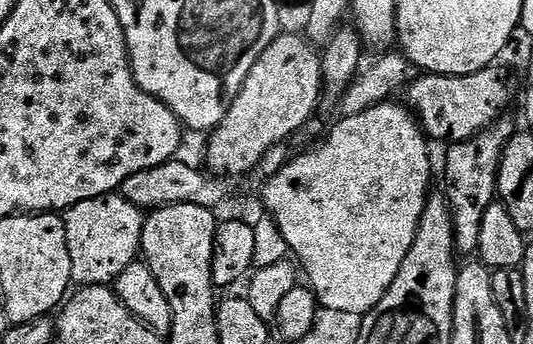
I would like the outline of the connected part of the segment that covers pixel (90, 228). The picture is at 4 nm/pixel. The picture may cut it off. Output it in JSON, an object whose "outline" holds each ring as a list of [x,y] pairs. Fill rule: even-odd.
{"outline":[[[118,192],[106,196],[94,196],[94,200],[82,200],[82,204],[74,204],[63,215],[66,228],[66,240],[72,257],[72,280],[77,287],[112,286],[132,262],[137,261],[140,254],[140,241],[144,227],[145,211],[135,206],[130,200]]]}

